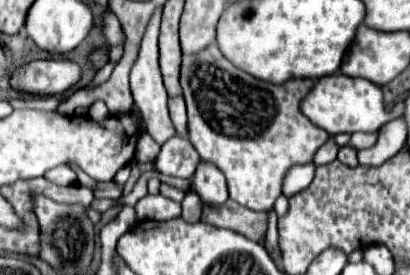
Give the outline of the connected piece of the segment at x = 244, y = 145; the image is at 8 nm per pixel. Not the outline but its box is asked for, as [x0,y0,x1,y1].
[180,45,330,209]

